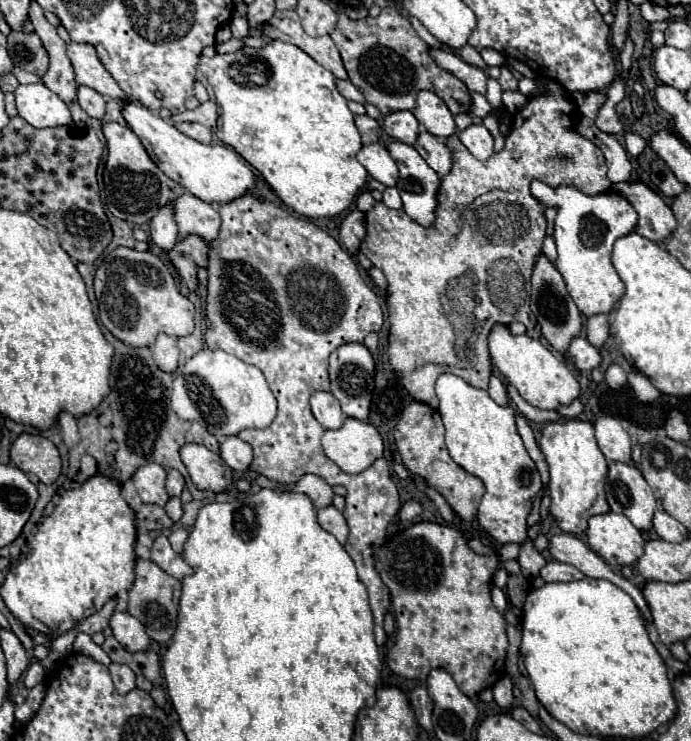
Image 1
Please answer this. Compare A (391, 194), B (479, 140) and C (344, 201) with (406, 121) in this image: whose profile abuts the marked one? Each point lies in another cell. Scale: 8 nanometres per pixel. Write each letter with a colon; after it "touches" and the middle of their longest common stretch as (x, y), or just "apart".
A: apart
B: apart
C: apart

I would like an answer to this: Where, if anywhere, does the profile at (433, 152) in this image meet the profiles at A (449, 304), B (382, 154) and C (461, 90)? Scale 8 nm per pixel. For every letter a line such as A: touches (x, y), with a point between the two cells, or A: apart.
A: touches (451, 160)
B: apart
C: apart

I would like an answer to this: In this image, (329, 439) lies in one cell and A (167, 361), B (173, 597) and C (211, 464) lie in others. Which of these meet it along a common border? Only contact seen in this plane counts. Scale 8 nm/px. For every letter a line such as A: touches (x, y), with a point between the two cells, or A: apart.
A: apart
B: apart
C: apart

